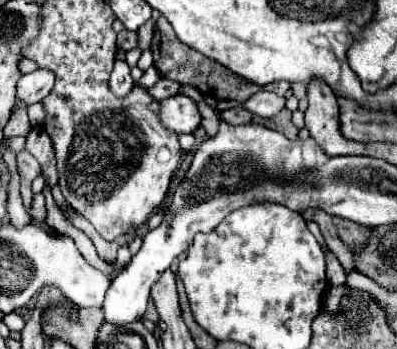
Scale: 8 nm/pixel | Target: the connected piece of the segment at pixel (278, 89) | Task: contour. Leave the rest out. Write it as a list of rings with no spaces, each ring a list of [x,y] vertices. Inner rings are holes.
[[[159,16],[157,20],[157,26],[155,26],[155,36],[153,36],[153,44],[151,44],[151,54],[153,54],[153,62],[155,62],[155,68],[159,70],[161,76],[165,78],[171,78],[179,84],[189,84],[189,86],[195,86],[197,90],[201,90],[203,94],[207,96],[213,96],[215,100],[235,100],[235,102],[245,102],[251,94],[255,94],[257,90],[271,90],[279,96],[283,96],[287,90],[289,90],[289,82],[275,82],[275,84],[265,84],[265,86],[257,86],[257,84],[251,84],[243,78],[239,78],[237,74],[233,74],[229,68],[225,68],[223,64],[203,56],[201,52],[189,48],[187,44],[183,44],[171,24]]]

